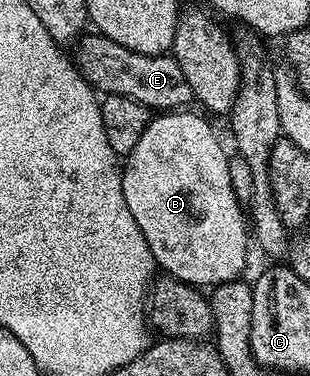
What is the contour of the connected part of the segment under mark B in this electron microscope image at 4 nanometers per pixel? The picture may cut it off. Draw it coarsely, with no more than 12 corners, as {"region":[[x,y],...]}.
{"region":[[167,110],[123,168],[156,265],[214,286],[249,220],[206,115]]}

